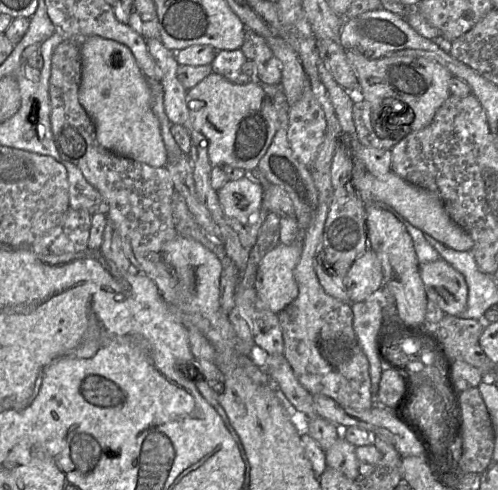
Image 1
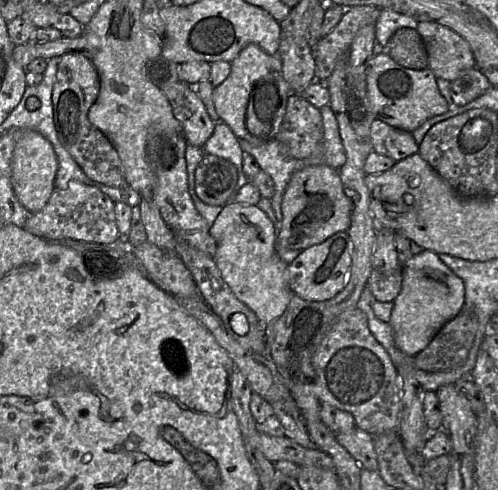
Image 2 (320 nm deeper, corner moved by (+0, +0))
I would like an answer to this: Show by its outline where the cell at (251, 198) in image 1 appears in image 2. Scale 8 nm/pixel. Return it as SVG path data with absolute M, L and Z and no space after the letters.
M228 203L221 208L220 213L209 233L216 242L213 260L223 281L231 289L235 297L245 304L264 326L279 318L289 305L293 293L288 283L288 264L278 255L275 248L275 228L267 215L256 205Z

